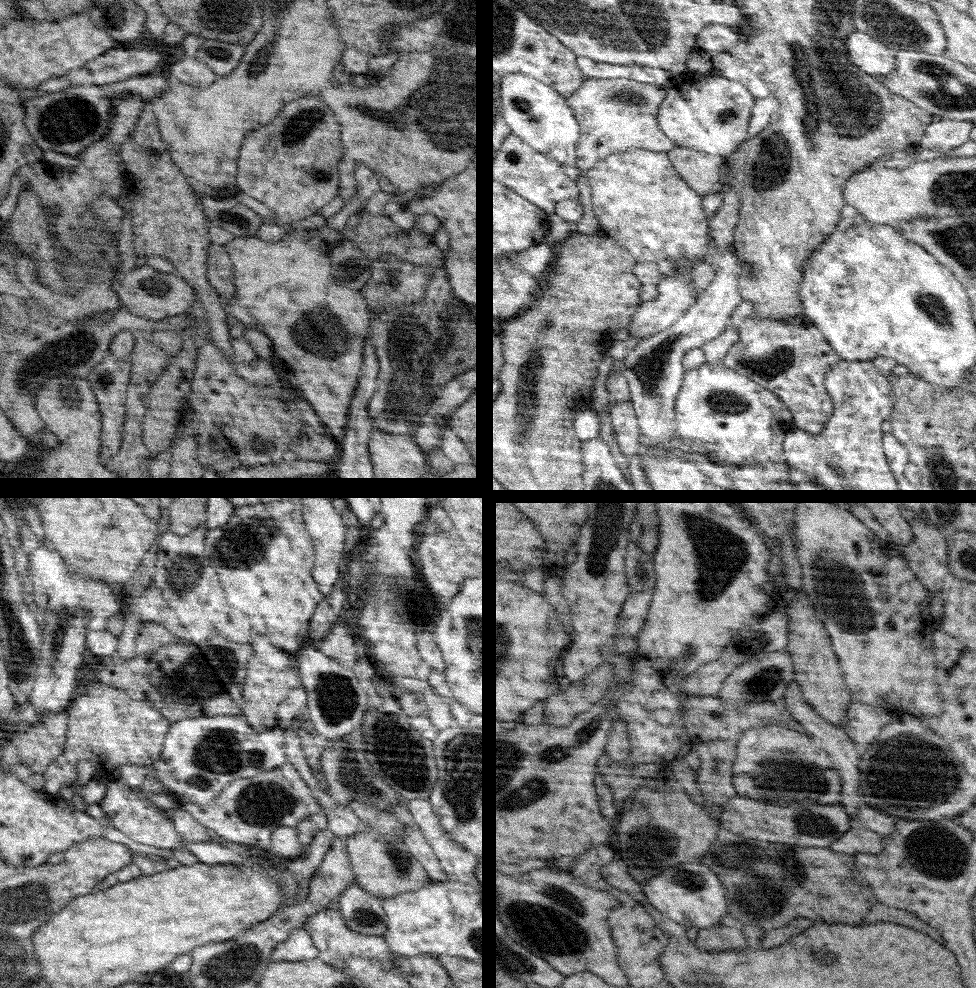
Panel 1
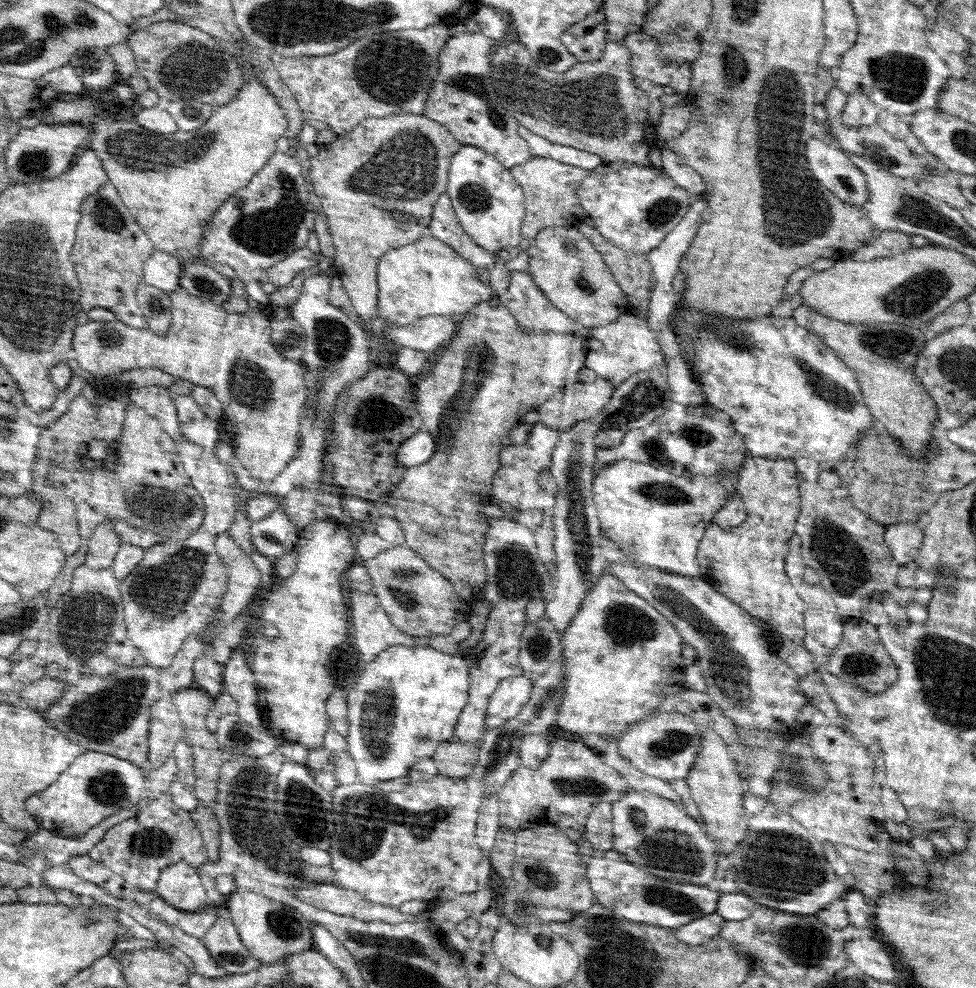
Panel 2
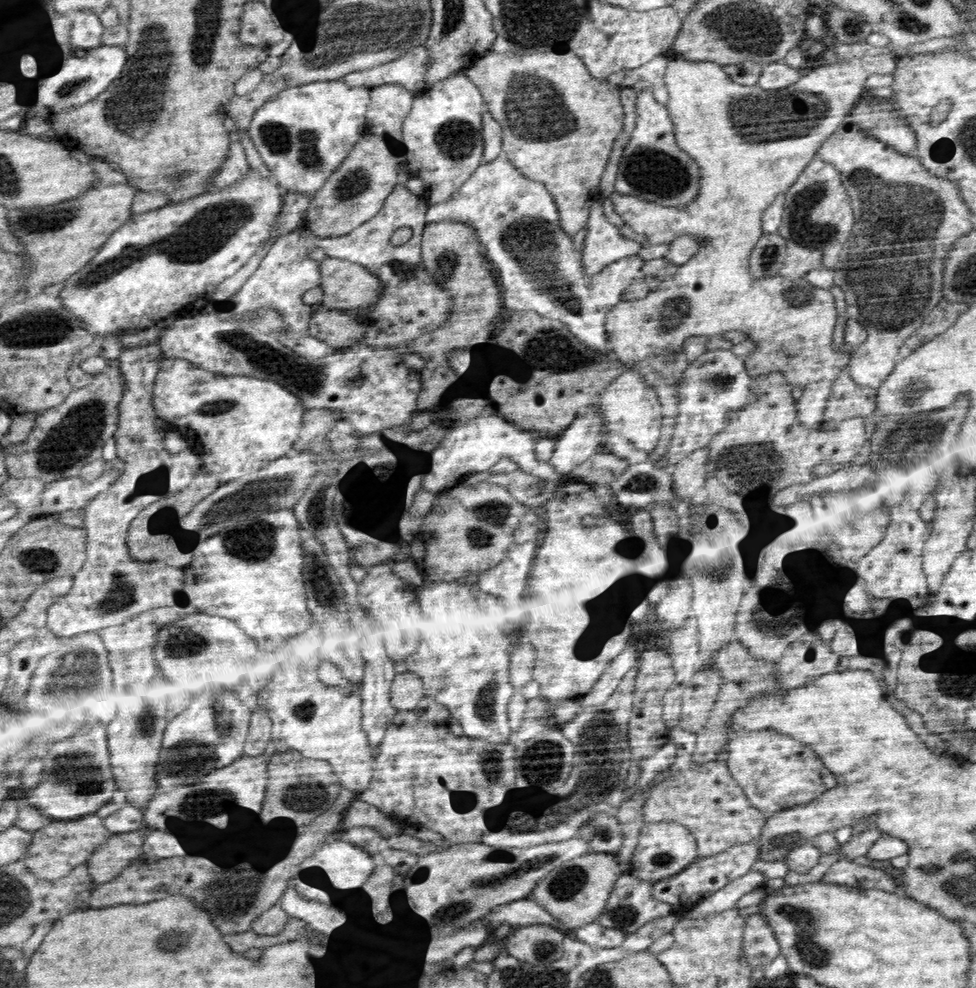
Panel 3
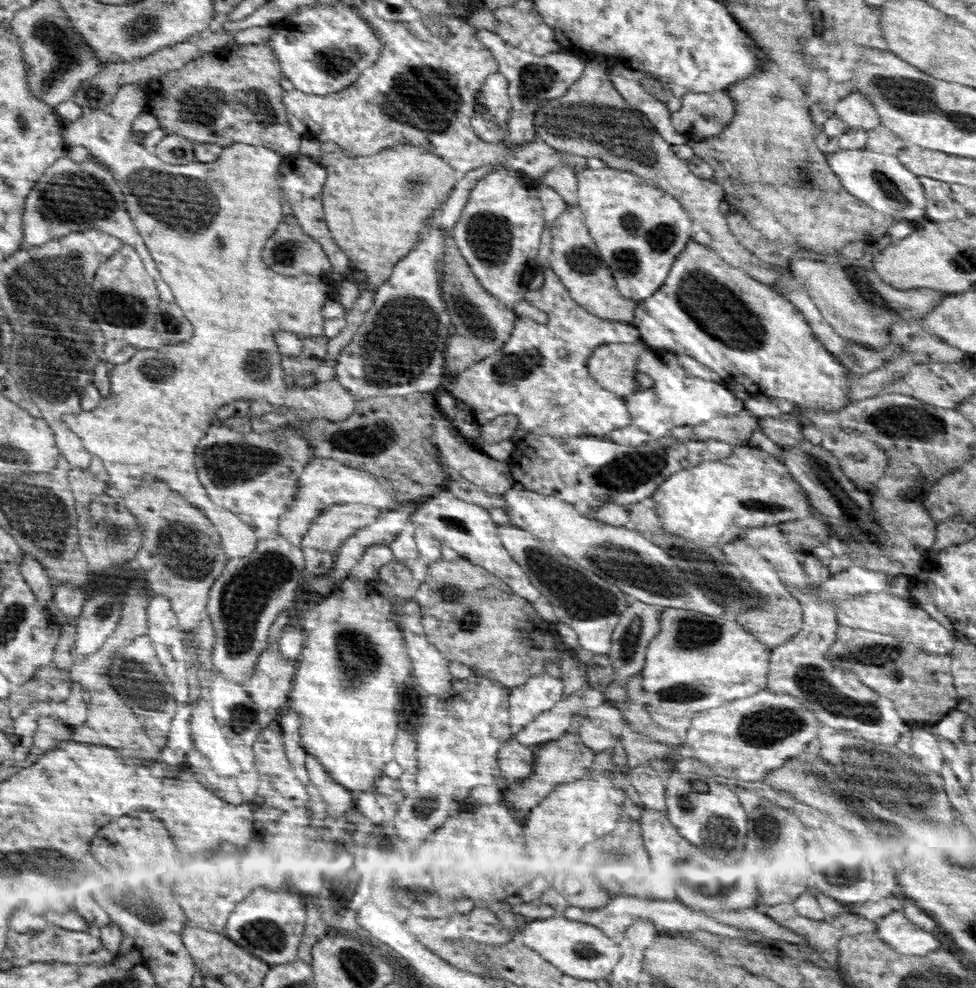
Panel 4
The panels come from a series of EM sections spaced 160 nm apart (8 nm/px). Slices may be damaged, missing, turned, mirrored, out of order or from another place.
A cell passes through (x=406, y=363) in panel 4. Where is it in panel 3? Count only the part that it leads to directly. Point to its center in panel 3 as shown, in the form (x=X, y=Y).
(x=514, y=216)

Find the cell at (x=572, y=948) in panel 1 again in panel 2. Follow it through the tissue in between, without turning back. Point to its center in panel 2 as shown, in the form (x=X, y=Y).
(x=412, y=966)

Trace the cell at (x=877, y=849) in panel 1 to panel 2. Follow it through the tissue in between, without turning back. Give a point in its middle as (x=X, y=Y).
(x=698, y=932)

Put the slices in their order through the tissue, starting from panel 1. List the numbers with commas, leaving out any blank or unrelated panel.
1, 2, 3, 4

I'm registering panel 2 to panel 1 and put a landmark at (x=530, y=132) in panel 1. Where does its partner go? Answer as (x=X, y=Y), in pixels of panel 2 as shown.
(x=470, y=204)

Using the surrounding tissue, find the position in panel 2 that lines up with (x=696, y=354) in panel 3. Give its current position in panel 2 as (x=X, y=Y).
(x=214, y=401)

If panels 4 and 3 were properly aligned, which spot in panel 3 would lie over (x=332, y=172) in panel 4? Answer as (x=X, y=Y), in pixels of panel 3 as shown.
(x=617, y=92)

